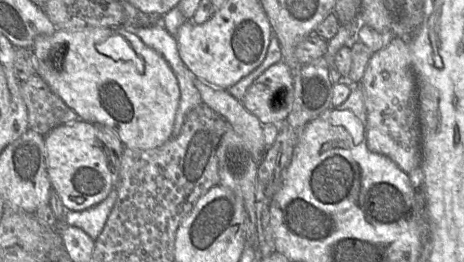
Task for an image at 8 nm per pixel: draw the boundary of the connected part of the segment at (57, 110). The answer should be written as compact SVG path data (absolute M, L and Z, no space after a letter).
M38 74L21 81L20 92L28 110L29 128L44 137L55 127L80 119Z

